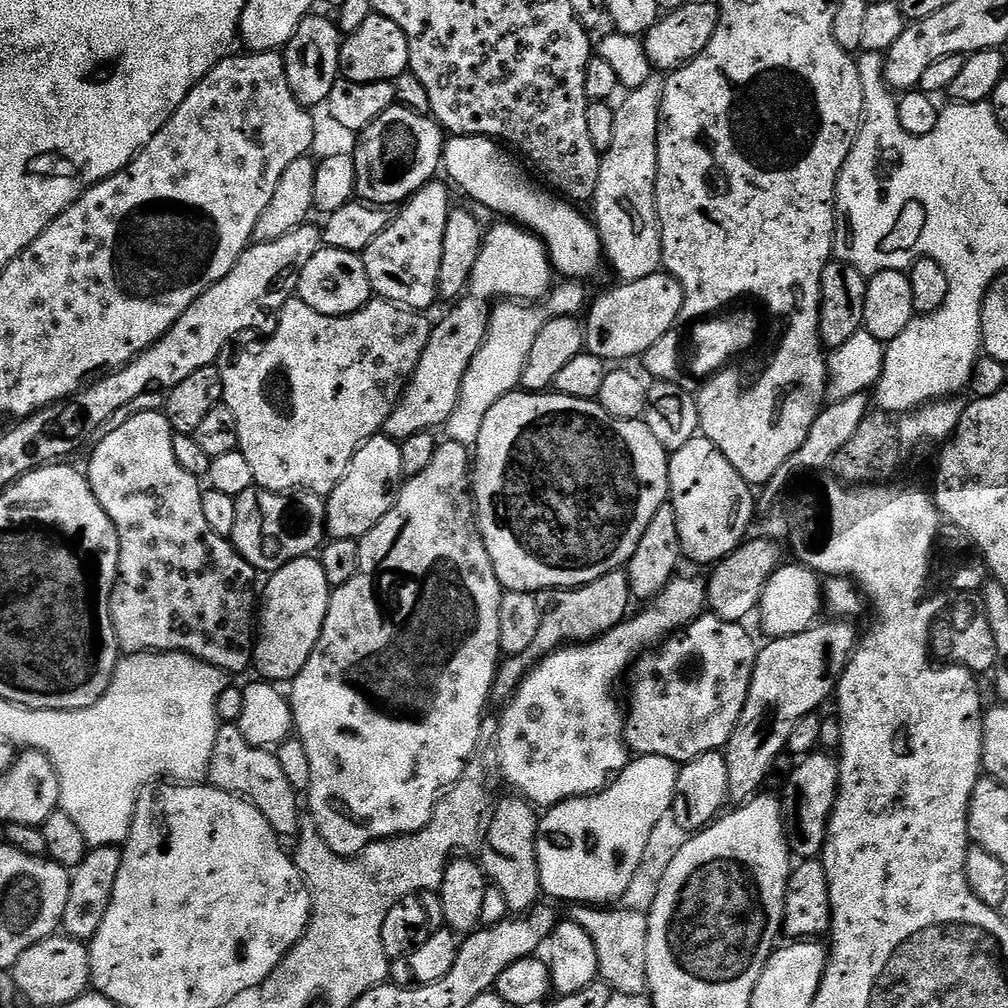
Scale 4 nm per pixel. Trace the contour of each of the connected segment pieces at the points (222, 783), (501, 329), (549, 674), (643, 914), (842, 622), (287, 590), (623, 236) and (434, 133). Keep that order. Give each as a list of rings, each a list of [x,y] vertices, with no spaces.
[[[224,724],[217,731],[207,783],[213,788],[220,788],[223,792],[249,800],[263,814],[266,822],[270,822],[270,826],[276,831],[277,836],[295,837],[299,833],[302,808],[301,805],[296,805],[298,793],[286,779],[286,773],[278,763],[275,751],[250,746],[250,742],[246,742],[246,738],[242,738],[237,725]]]
[[[568,278],[560,283],[553,287],[542,303],[500,302],[491,309],[484,341],[478,352],[474,354],[462,378],[458,406],[454,406],[454,414],[450,414],[448,419],[447,439],[459,444],[475,446],[478,442],[478,434],[482,434],[482,422],[486,422],[486,414],[490,414],[494,402],[506,398],[520,388],[522,370],[530,358],[534,338],[538,338],[538,330],[542,330],[542,326],[546,326],[546,322],[554,318],[579,317],[585,311],[584,288],[580,285],[583,283],[576,278]]]
[[[677,575],[657,596],[652,597],[647,606],[641,608],[644,609],[637,616],[629,615],[618,627],[603,632],[595,640],[561,646],[537,660],[503,705],[504,713],[498,716],[500,729],[494,745],[495,751],[500,751],[500,772],[512,787],[509,789],[537,809],[547,810],[576,796],[593,796],[612,783],[629,764],[630,749],[624,741],[626,712],[622,700],[616,697],[616,687],[641,656],[705,615],[708,585],[696,576]]]
[[[576,906],[570,919],[582,926],[598,950],[599,979],[608,984],[613,993],[624,996],[640,996],[648,992],[646,974],[646,942],[650,938],[647,911],[624,906]]]
[[[832,618],[807,628],[802,634],[782,636],[767,641],[768,645],[761,647],[756,653],[756,665],[750,682],[750,690],[746,698],[746,706],[736,723],[734,734],[728,739],[728,747],[723,749],[726,758],[726,770],[730,774],[728,799],[732,802],[747,802],[761,791],[764,779],[776,760],[776,755],[787,749],[790,730],[798,722],[798,718],[806,718],[806,714],[816,712],[824,699],[831,697],[836,691],[836,685],[848,665],[848,659],[856,650],[858,631],[851,619]]]
[[[303,556],[267,577],[268,585],[262,592],[262,607],[258,612],[258,635],[254,640],[254,668],[260,671],[265,681],[291,682],[306,666],[306,658],[314,654],[314,646],[318,646],[318,638],[322,634],[322,622],[326,622],[326,610],[330,589],[326,582],[326,574],[322,570],[319,559]]]
[[[653,78],[642,86],[631,89],[621,104],[615,105],[614,142],[610,150],[603,153],[598,174],[598,190],[594,197],[596,216],[594,223],[600,234],[600,245],[604,248],[604,260],[620,275],[624,282],[638,282],[661,271],[662,242],[660,241],[660,219],[656,217],[656,167],[658,166],[658,130],[660,129],[660,103],[664,93],[664,80]]]
[[[403,106],[386,109],[370,126],[359,133],[356,149],[351,153],[356,171],[356,196],[377,206],[403,205],[408,197],[442,168],[445,133],[431,115],[421,114]]]

